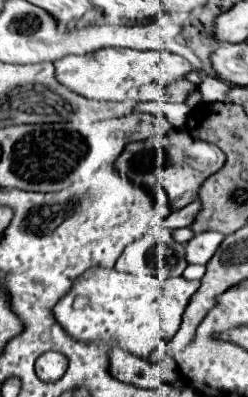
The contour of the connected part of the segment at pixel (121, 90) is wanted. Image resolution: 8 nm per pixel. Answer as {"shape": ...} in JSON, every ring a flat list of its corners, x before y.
{"shape":[[102,48,94,54,70,54,66,58,60,58,54,62,54,76,62,86,68,90,74,90,76,94,88,98,88,100,112,100,122,102,126,100,128,90,140,88,142,84,148,84,152,80,160,80,162,84,170,84,174,80,180,80,186,72,192,70,192,64,170,52,140,52,132,48]]}

